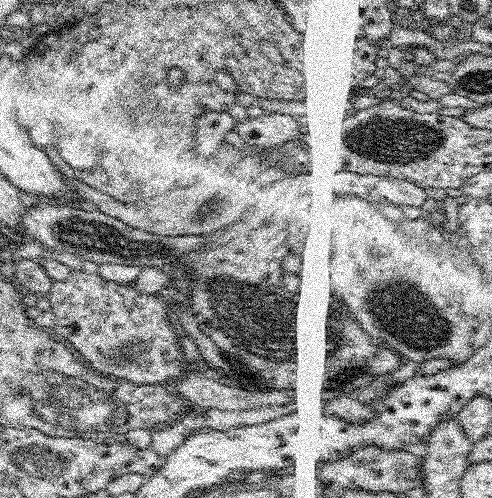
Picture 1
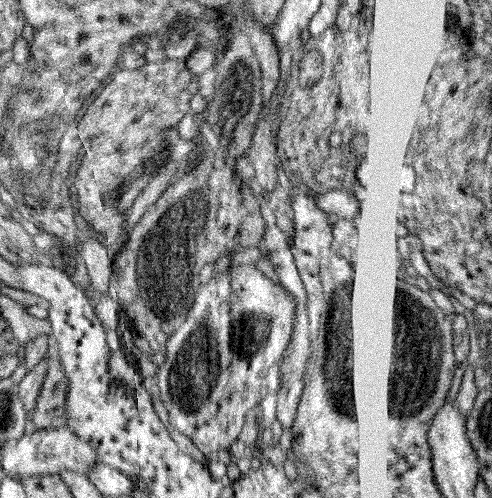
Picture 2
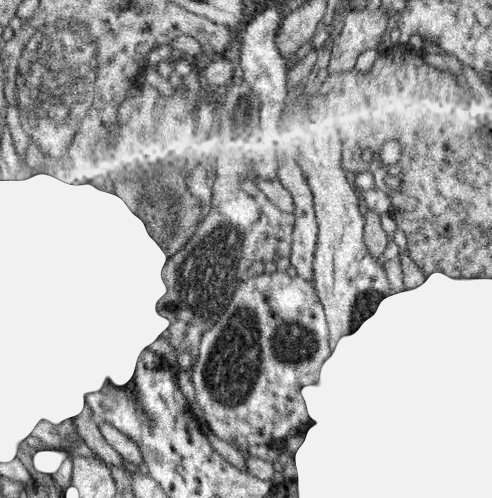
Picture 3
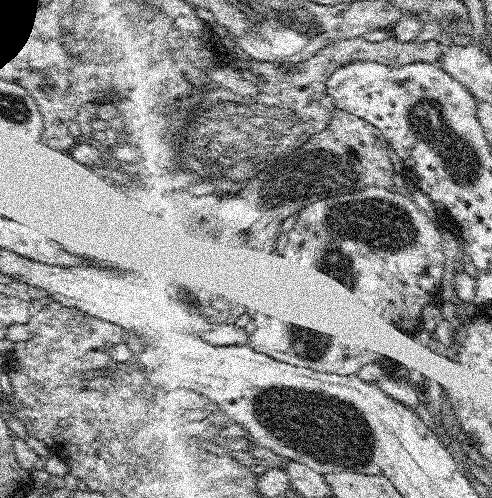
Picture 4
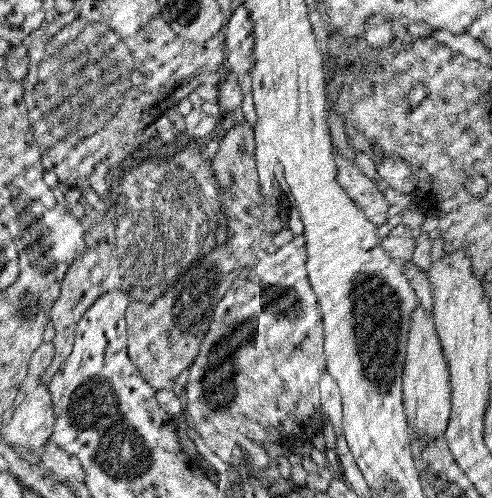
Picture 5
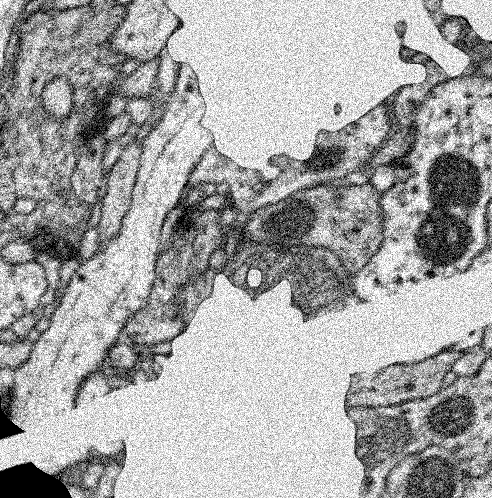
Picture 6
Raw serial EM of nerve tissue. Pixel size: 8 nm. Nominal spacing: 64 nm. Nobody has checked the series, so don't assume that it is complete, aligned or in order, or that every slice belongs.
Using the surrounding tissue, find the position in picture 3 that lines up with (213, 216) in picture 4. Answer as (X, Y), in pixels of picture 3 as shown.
(239, 189)

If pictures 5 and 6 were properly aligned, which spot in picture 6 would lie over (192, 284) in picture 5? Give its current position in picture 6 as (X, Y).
(283, 237)

